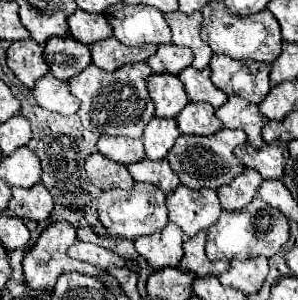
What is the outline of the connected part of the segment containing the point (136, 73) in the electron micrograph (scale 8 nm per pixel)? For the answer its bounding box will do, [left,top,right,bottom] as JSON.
[69,63,153,139]

